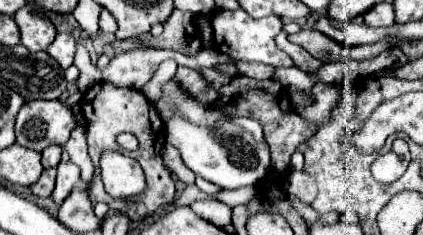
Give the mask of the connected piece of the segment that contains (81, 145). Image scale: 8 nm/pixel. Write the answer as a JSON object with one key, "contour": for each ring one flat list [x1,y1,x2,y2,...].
{"contour":[[76,122,74,130,72,130,72,136,70,140,64,144,66,152,70,154,70,160,76,162,82,170,82,180,88,184,90,178,92,178,92,172,94,172,94,166,90,162,90,156,88,156,88,146,86,146,86,132,82,130,80,122]]}

